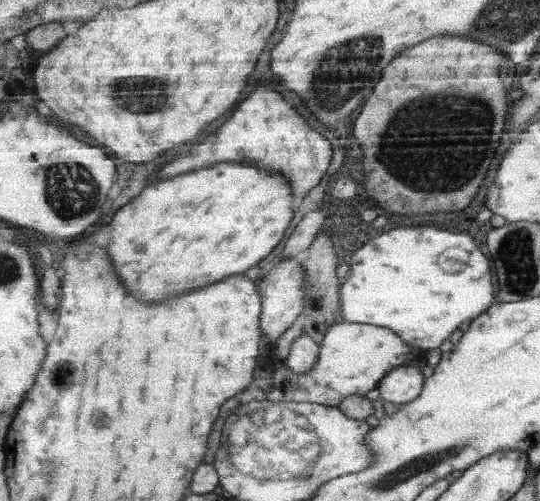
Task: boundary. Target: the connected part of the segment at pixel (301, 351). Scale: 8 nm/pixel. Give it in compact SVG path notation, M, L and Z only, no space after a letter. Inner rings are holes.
M303 331L303 334L299 335L293 343L289 355L285 361L293 373L308 373L311 371L315 364L318 363L320 358L321 346L317 344L311 335L307 335Z

